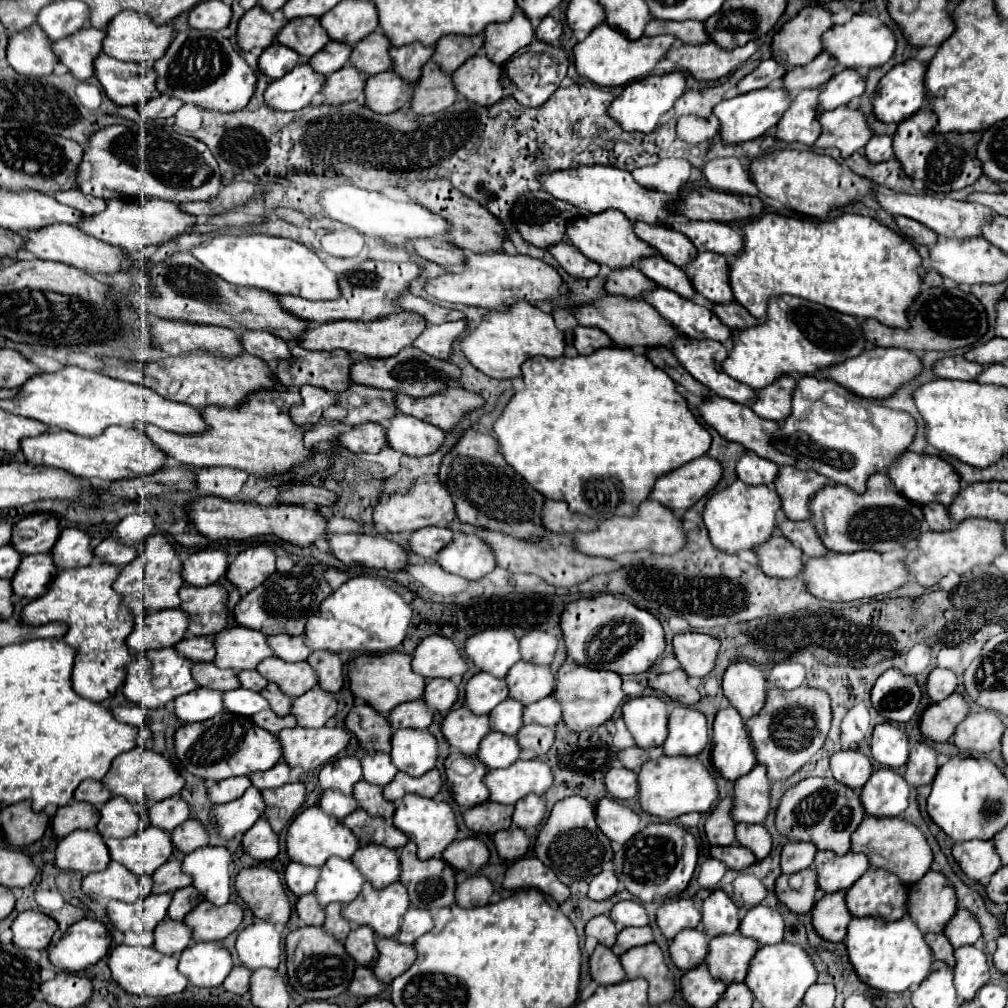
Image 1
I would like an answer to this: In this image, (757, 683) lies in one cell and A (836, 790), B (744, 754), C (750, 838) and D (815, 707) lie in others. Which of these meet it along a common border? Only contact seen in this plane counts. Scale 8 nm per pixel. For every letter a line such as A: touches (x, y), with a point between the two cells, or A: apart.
A: apart
B: touches (737, 710)
C: apart
D: touches (762, 707)

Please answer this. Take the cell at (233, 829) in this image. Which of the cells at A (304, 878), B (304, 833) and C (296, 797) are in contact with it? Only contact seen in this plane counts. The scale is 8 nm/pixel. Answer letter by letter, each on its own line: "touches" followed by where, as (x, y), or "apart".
A: apart
B: apart
C: touches (264, 802)

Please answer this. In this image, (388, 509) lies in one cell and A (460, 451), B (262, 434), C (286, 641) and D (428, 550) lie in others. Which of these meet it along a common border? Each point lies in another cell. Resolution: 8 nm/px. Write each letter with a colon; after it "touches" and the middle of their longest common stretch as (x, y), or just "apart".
A: touches (451, 498)
B: apart
C: apart
D: touches (426, 526)

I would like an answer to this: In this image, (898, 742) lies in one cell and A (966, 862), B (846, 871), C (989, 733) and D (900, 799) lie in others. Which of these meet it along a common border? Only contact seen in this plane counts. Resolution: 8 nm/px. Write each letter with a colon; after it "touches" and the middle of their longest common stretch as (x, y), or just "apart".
A: apart
B: apart
C: apart
D: touches (889, 766)

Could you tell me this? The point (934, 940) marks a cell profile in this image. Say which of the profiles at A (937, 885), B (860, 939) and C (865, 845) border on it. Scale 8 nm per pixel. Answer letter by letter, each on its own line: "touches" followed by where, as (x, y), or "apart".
A: touches (933, 932)
B: touches (929, 948)
C: apart

